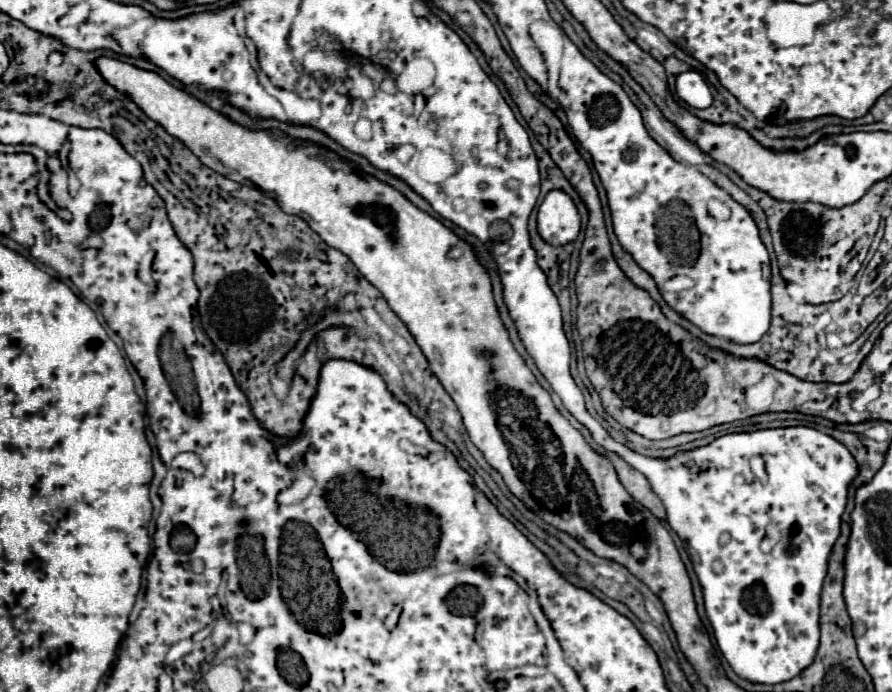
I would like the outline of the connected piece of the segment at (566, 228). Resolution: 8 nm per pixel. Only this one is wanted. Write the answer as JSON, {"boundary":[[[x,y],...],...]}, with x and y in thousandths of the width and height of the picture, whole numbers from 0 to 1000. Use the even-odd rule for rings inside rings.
{"boundary":[[[630,275],[612,280],[603,301],[603,338],[617,355],[643,350],[650,335],[650,312],[641,286]]]}

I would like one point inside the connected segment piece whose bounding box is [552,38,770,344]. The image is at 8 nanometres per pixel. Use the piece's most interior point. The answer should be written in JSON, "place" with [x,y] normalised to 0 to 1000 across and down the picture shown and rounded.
{"place":[820,434]}

